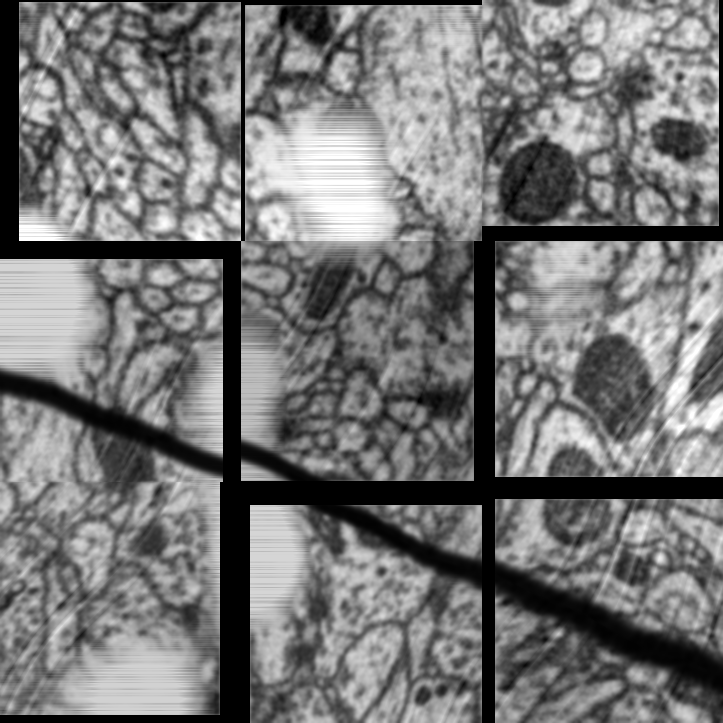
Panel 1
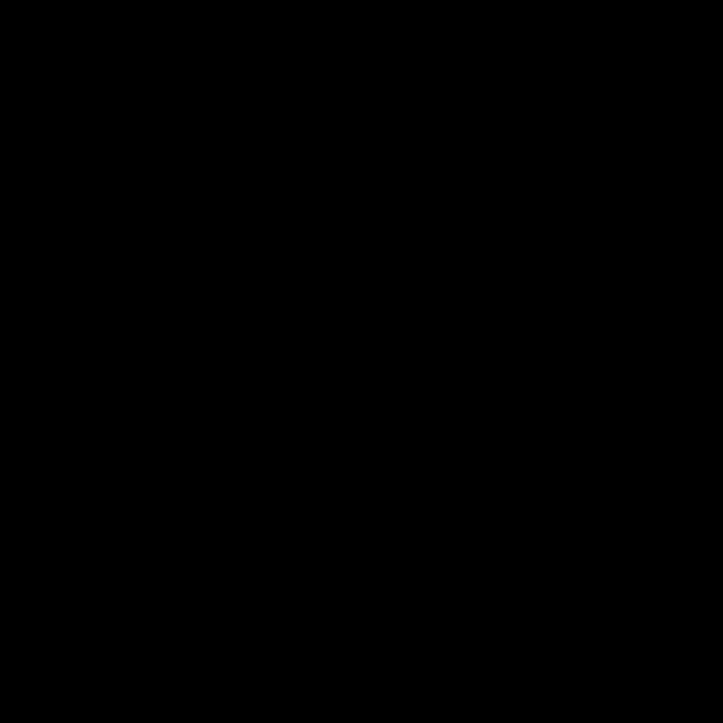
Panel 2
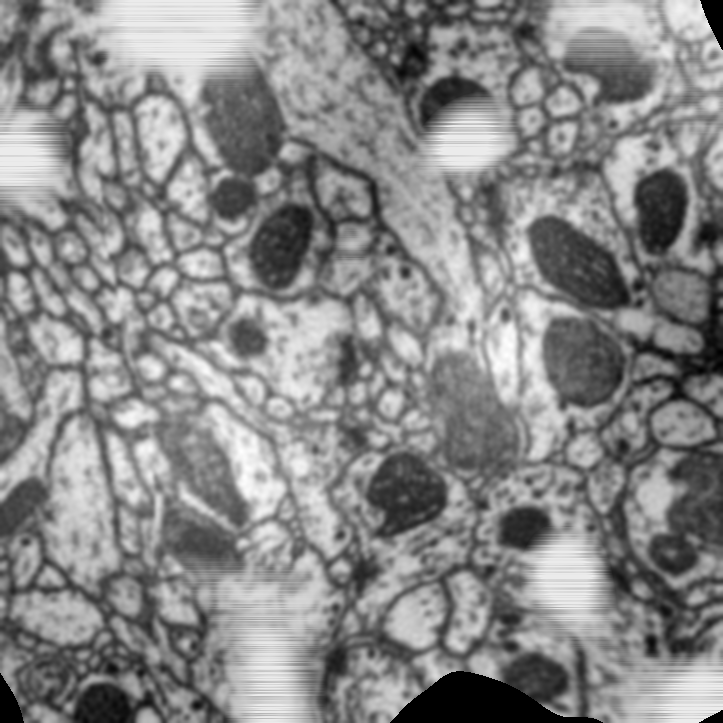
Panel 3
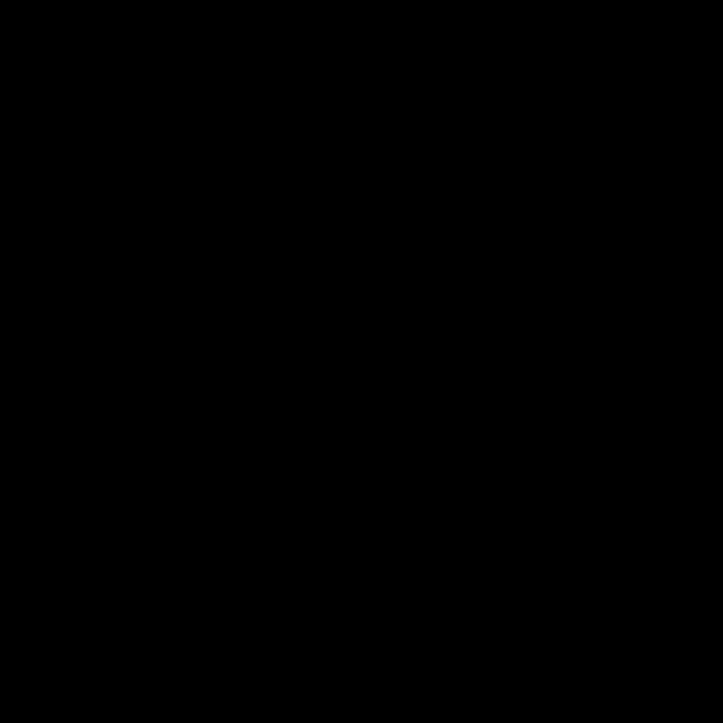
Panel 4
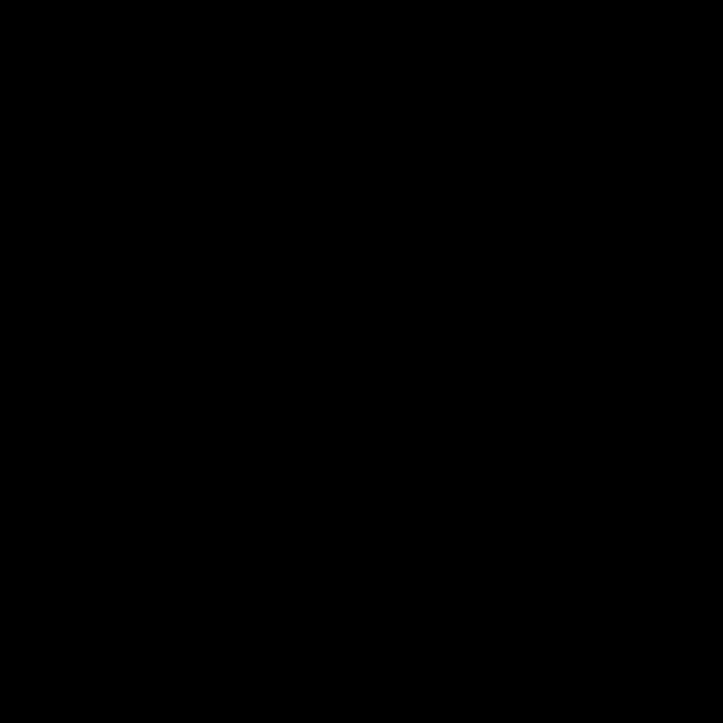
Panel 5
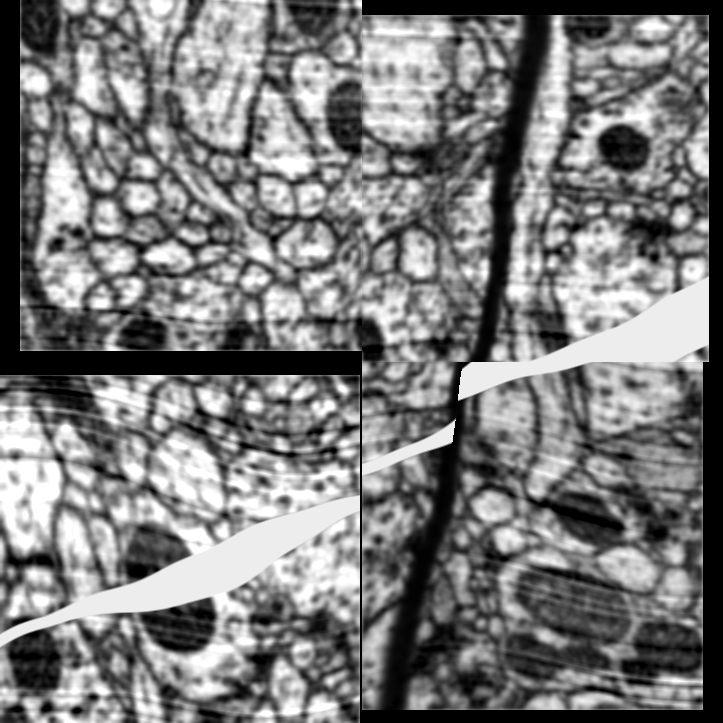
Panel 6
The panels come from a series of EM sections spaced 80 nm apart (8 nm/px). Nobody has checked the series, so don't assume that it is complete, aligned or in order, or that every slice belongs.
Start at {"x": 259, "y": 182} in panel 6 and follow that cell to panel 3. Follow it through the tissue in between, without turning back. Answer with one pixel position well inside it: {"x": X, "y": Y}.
{"x": 187, "y": 190}

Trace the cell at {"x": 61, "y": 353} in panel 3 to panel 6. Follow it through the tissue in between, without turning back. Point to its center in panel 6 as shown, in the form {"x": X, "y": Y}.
{"x": 116, "y": 255}

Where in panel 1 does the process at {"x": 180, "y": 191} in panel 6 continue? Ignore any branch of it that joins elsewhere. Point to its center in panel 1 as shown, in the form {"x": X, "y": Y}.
{"x": 201, "y": 148}

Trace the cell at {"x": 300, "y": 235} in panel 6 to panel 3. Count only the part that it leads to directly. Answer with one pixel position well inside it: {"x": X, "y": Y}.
{"x": 202, "y": 265}

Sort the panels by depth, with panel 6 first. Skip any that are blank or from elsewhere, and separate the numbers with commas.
6, 1, 3

